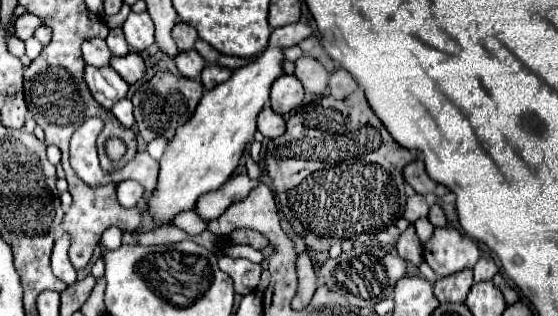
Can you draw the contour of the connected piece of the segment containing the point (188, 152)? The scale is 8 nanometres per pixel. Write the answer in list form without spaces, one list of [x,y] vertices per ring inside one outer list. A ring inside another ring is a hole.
[[[293,23],[271,31],[269,47],[247,65],[233,71],[231,79],[205,91],[193,117],[181,125],[161,157],[159,183],[149,199],[149,211],[159,223],[171,221],[177,213],[193,209],[195,201],[213,189],[219,189],[239,165],[239,159],[257,131],[257,115],[269,101],[273,81],[283,75],[283,49],[299,45],[311,35],[307,23]]]

